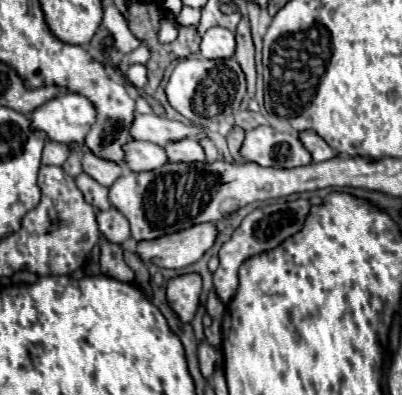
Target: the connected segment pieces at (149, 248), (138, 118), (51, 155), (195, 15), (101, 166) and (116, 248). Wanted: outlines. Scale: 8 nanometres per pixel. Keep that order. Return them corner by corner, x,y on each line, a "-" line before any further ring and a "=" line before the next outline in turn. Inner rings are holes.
213,223
193,225
191,229
183,229
149,241
139,241
137,255
143,261
151,261
159,267
181,269
195,263
215,243
215,237
217,229
=
155,113
135,115
135,119
129,127
129,135
133,139
151,141
157,145
165,145
167,141
179,141
183,137
191,137
191,139
203,137
203,133
197,127
189,127
189,125
179,123
179,121
159,117
=
47,141
47,145
43,147
43,165
63,165
65,159
69,157
69,147
65,143
57,143
57,141
=
183,7
181,13
175,17
177,19
177,25
197,25
199,23
199,17
201,17
201,11
199,9
191,9
191,7
=
85,153
83,155
83,171
87,175
91,175
97,183
111,187
121,177
123,167
115,161
107,161
107,159
101,159
93,153
=
99,237
99,245
101,245
101,273
111,275
119,281
135,281
133,271
125,265
123,261
123,247
117,243
111,243
107,237

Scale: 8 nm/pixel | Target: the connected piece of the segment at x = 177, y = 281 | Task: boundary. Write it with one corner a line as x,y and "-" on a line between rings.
185,273
169,279
167,301
169,307
179,315
183,323
191,323
199,305
201,295
201,275

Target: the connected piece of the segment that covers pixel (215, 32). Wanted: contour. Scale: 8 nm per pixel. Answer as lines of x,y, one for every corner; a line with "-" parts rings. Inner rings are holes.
211,27
201,37
199,53
205,59
227,59
235,53
235,35
225,27

